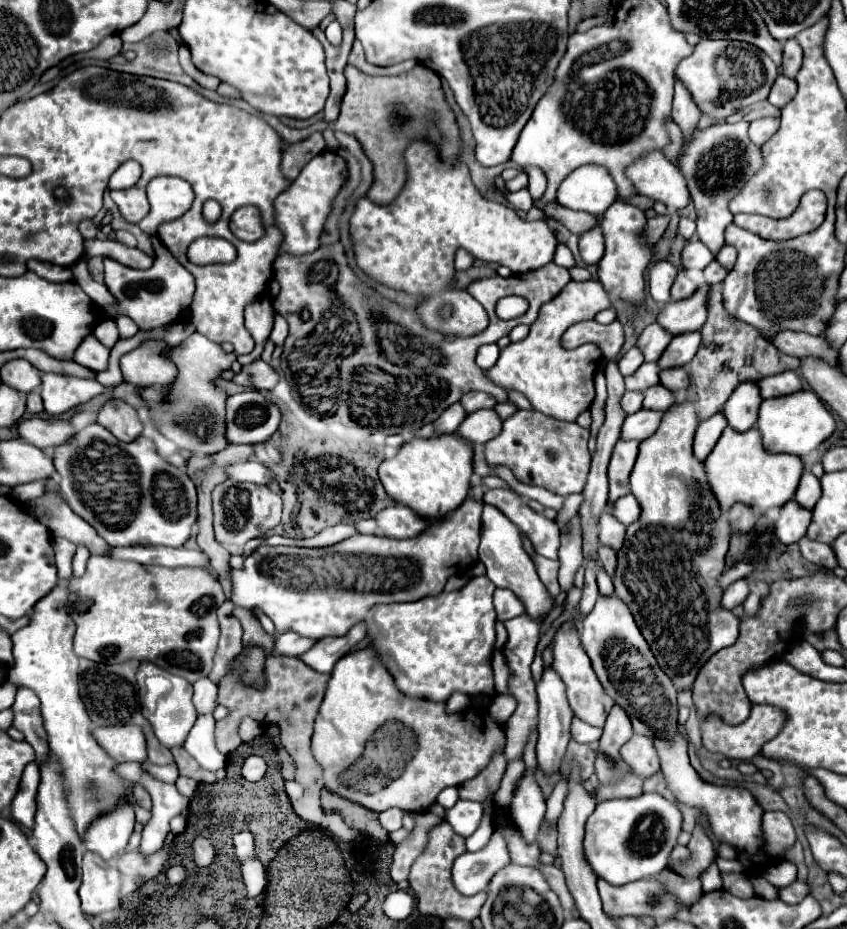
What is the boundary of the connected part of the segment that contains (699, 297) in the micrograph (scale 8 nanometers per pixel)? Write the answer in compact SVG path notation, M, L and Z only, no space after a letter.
M701 287L693 297L685 299L685 301L669 301L665 305L665 309L657 315L657 323L673 337L691 333L691 331L699 331L707 317L707 313L705 313L707 289L709 287Z

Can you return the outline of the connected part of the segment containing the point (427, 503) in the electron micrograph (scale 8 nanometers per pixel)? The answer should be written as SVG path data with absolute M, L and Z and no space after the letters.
M439 435L431 439L411 439L399 453L379 467L379 479L393 501L403 503L425 519L439 519L455 511L469 495L473 475L473 447L461 443L455 435Z

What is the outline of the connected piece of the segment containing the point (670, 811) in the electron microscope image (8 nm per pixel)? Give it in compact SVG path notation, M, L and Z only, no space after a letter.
M657 793L635 799L609 799L597 803L585 825L583 853L593 873L609 885L625 885L661 873L681 831L681 811Z

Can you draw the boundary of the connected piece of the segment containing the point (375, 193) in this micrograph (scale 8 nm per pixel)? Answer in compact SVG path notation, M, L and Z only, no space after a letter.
M347 65L345 77L347 93L343 97L341 115L333 123L333 131L353 135L373 163L373 185L367 191L367 199L377 205L389 205L399 195L405 183L403 149L415 137L419 139L427 133L425 127L431 121L433 113L439 115L439 121L435 125L441 133L441 139L437 143L441 157L447 161L453 161L457 157L459 129L449 105L445 103L441 81L431 69L427 69L425 65L415 65L411 71L397 77L371 77L361 73L357 67Z

